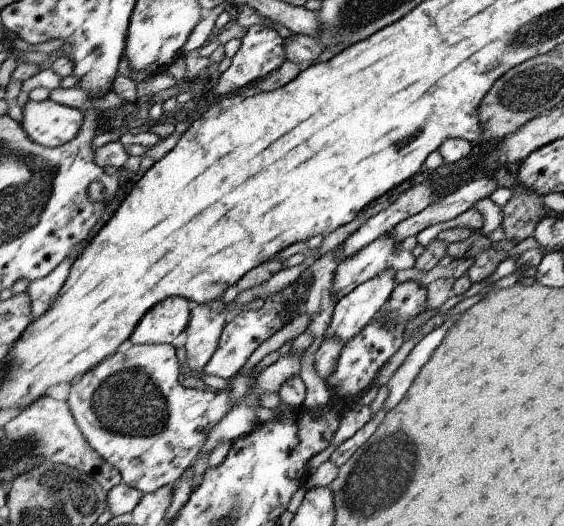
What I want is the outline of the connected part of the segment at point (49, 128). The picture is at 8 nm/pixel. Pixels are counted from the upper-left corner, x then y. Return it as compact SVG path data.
M46 99L42 102L28 101L23 110L23 120L20 126L24 128L25 133L34 142L49 148L57 148L63 146L73 140L81 132L82 126L85 124L85 116L83 108L77 104L61 105L53 100Z

